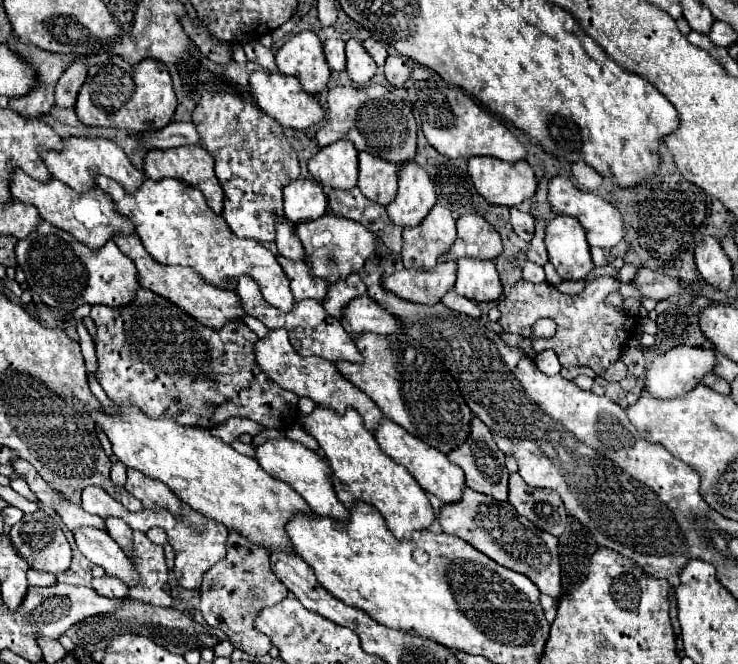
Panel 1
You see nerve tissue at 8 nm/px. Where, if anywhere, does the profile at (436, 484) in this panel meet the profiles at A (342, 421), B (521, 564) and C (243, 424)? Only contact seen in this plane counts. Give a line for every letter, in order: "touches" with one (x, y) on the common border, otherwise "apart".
A: touches (399, 463)
B: touches (458, 499)
C: apart

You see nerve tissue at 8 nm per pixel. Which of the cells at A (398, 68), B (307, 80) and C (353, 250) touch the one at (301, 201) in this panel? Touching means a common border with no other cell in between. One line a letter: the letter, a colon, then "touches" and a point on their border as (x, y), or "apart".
A: apart
B: apart
C: touches (311, 219)

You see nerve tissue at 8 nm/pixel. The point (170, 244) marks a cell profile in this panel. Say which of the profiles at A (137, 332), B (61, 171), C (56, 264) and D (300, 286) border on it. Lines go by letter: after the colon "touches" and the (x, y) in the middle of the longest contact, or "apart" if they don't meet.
A: apart
B: touches (117, 181)
C: apart
D: touches (286, 278)

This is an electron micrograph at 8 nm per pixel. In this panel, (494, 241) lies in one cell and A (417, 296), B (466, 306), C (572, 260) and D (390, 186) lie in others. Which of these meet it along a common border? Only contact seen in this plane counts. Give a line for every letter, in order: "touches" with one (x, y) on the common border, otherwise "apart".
A: touches (447, 260)
B: apart
C: apart
D: apart

